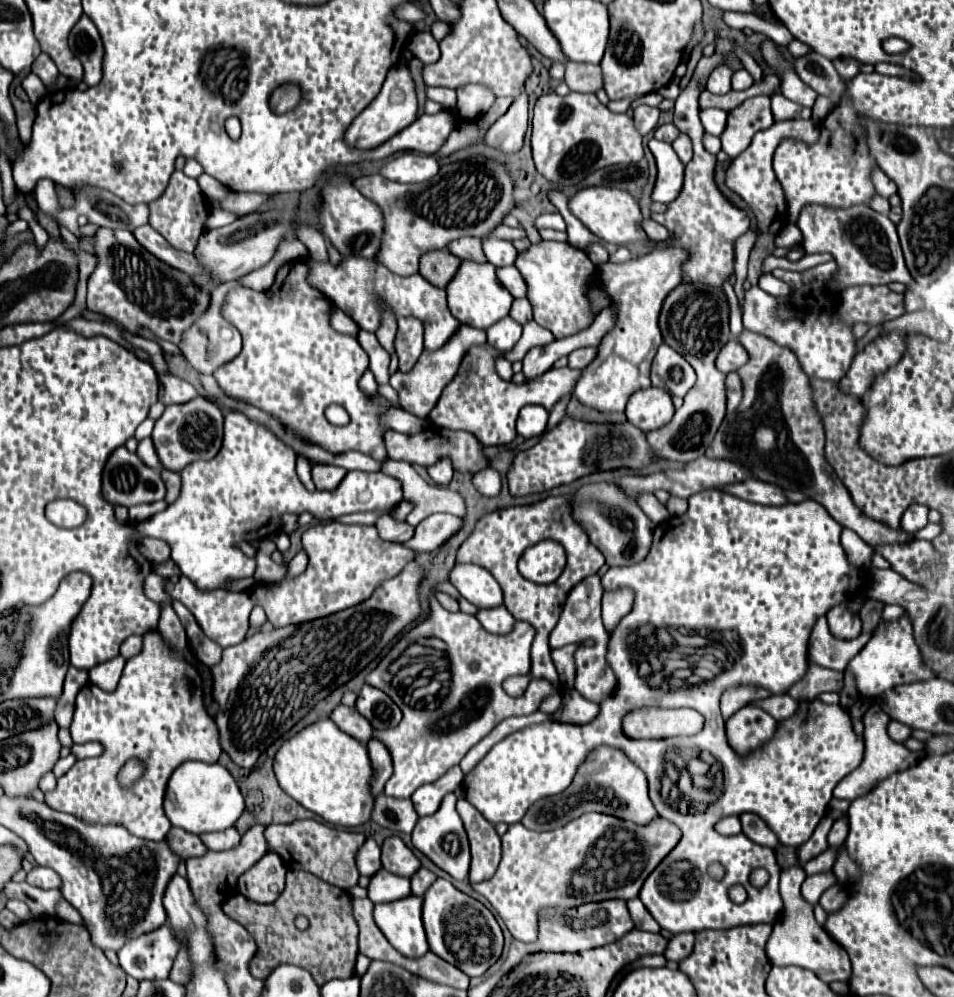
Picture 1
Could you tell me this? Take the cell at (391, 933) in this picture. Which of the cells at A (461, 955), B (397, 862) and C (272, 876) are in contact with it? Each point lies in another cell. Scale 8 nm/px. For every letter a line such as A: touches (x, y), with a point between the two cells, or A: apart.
A: touches (423, 926)
B: apart
C: apart

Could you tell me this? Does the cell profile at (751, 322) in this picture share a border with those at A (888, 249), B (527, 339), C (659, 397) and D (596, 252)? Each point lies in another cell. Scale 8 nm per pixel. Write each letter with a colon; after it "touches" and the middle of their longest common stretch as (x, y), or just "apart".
A: touches (834, 277)
B: apart
C: apart
D: apart

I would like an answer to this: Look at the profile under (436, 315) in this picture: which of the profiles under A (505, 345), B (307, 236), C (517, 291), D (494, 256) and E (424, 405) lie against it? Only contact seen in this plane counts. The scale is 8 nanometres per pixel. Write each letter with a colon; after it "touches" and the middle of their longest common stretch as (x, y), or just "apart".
A: apart
B: touches (319, 259)
C: apart
D: apart
E: touches (445, 344)

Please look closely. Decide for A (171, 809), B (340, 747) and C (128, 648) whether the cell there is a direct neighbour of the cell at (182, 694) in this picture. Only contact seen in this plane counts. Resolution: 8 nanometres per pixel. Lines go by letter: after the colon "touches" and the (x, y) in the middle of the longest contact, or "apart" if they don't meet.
A: touches (168, 781)
B: apart
C: touches (139, 652)

